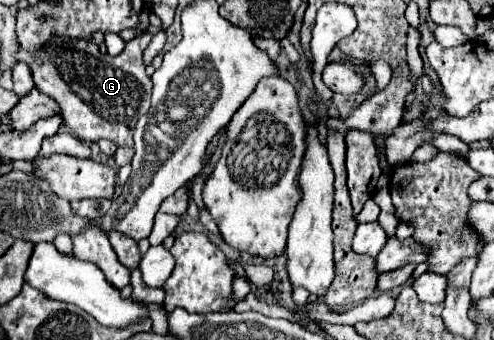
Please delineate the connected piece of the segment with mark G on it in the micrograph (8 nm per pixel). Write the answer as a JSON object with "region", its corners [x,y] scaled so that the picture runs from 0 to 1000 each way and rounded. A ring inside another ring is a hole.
{"region":[[[289,94],[281,106],[273,106],[269,118],[261,118],[249,141],[249,153],[241,165],[221,165],[221,159],[204,159],[196,129],[184,118],[128,118],[128,135],[91,135],[91,147],[79,159],[79,182],[63,176],[63,165],[55,153],[38,153],[34,159],[34,182],[55,182],[67,206],[67,235],[71,253],[103,282],[107,294],[115,294],[115,306],[123,312],[123,335],[128,335],[128,359],[132,371],[168,418],[200,418],[209,406],[233,418],[237,429],[269,429],[269,388],[273,388],[273,353],[281,353],[281,341],[298,335],[306,318],[306,265],[310,265],[310,241],[306,229],[294,218],[294,188],[289,188],[289,147],[298,141],[298,129],[306,124],[310,100],[306,94]]]}

